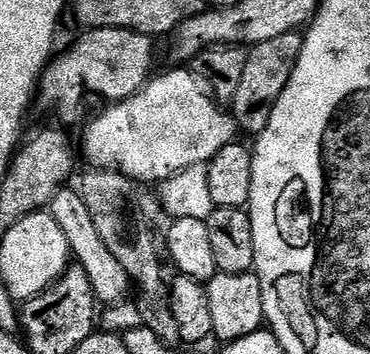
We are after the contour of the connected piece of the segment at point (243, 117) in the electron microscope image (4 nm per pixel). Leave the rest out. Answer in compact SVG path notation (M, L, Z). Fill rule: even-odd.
M295 32L284 36L275 36L272 40L264 40L264 44L249 47L244 73L240 79L240 89L236 92L232 103L232 113L239 131L244 135L257 136L268 128L268 120L272 120L272 108L276 108L276 100L280 100L280 92L288 84L296 64L300 60L303 35Z

